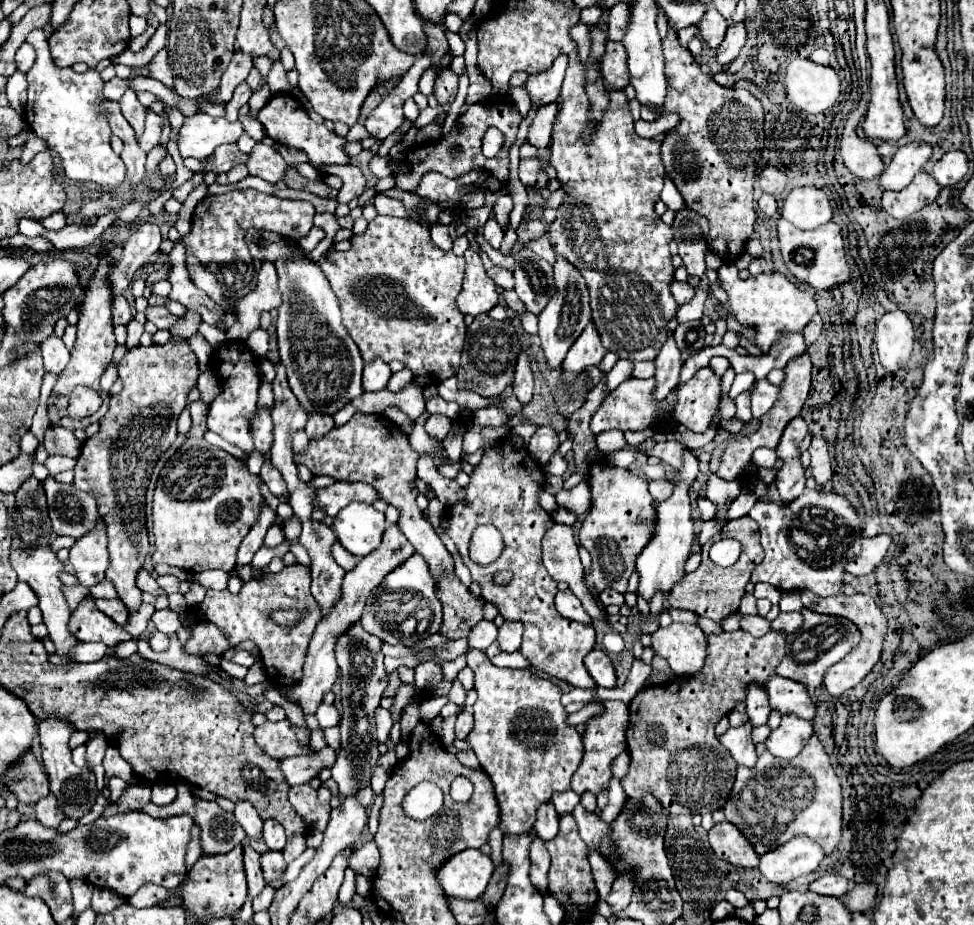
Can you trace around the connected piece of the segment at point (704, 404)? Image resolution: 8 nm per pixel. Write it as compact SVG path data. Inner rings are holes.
M698 370L678 390L678 402L674 408L674 422L680 422L692 432L706 432L720 402L720 378L712 370Z

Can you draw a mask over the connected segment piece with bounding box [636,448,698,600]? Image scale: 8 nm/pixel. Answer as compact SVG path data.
M686 448L682 458L682 468L676 470L672 476L672 494L664 502L656 504L656 516L654 516L654 532L650 542L644 546L640 556L636 558L636 568L640 572L640 590L638 594L644 596L644 600L650 600L656 592L656 588L662 590L666 596L676 582L684 576L684 564L690 556L690 546L694 542L694 526L690 516L690 488L698 474L698 460L692 456L692 452Z

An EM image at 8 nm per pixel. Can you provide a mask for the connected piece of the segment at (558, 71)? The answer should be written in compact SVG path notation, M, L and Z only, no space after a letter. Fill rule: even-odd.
M560 56L556 58L552 70L528 76L524 90L530 94L532 108L540 108L558 100L566 66L568 66L568 56Z

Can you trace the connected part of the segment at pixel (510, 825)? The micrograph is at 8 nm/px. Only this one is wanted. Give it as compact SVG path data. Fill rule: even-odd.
M468 650L466 658L476 678L474 690L478 692L478 700L474 704L474 730L466 742L472 746L482 770L494 784L496 800L500 806L500 828L504 834L524 834L534 826L540 804L550 802L554 792L570 790L570 780L584 754L582 736L576 732L576 728L564 726L566 710L560 704L562 692L552 680L544 680L530 670L498 668L490 664L486 652L482 650Z

